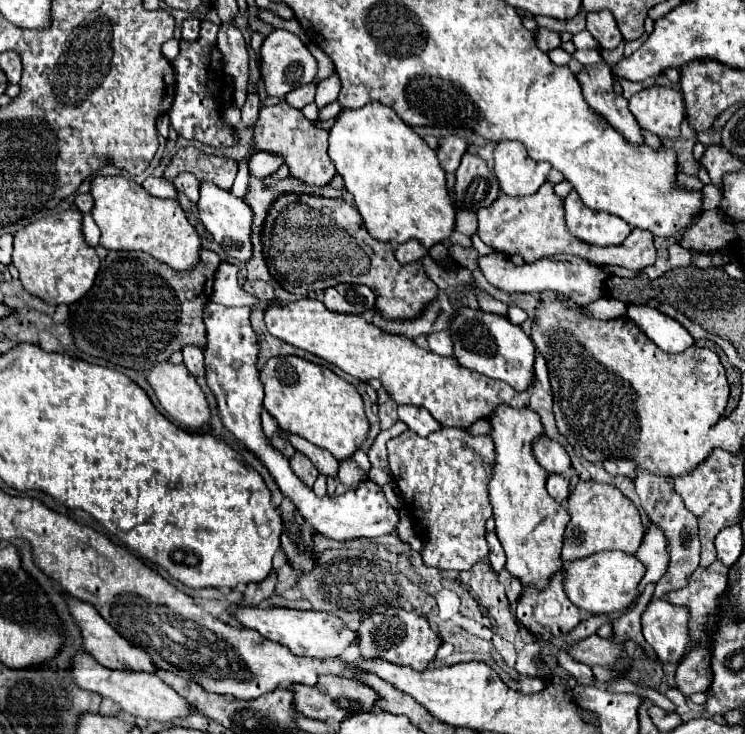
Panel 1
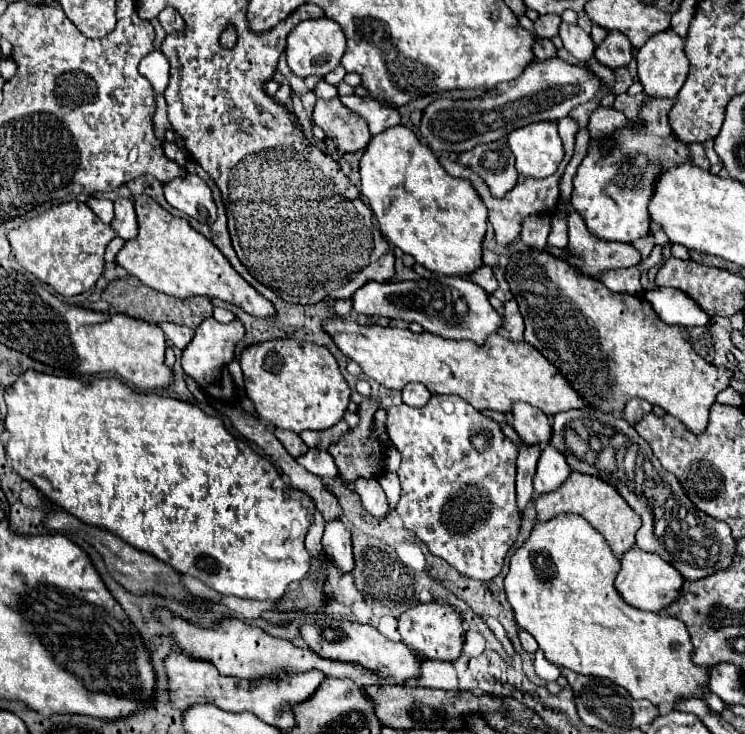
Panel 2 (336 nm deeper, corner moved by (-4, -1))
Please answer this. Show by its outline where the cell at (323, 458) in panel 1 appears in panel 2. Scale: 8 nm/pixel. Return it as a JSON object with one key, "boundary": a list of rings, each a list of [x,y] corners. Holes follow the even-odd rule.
{"boundary":[[[357,479],[355,481],[355,491],[359,493],[363,507],[375,515],[375,517],[385,517],[389,507],[387,507],[387,499],[385,493],[381,489],[381,485],[377,483],[377,479]]]}

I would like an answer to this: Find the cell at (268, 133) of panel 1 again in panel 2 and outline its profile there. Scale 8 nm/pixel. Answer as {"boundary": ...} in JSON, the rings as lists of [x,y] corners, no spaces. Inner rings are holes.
{"boundary":[[[339,97],[317,101],[313,111],[313,125],[321,127],[327,139],[335,141],[339,153],[361,151],[371,139],[365,119],[345,107]]]}

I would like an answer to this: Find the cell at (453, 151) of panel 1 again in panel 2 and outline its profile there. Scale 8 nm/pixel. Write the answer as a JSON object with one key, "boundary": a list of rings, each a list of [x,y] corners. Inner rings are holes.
{"boundary":[[[559,57],[547,59],[545,63],[533,61],[521,79],[513,83],[501,83],[497,91],[485,93],[471,101],[433,101],[421,119],[421,137],[427,141],[435,155],[463,153],[479,143],[493,143],[511,131],[537,123],[537,121],[559,121],[569,115],[581,103],[591,101],[601,89],[601,79],[589,67],[577,67],[561,61]]]}

